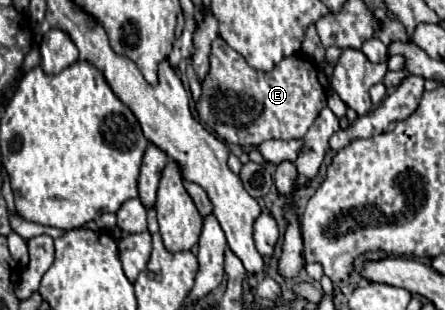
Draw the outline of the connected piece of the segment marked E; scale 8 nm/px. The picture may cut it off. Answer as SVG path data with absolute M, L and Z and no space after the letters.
M220 36L212 42L210 72L202 82L202 98L196 110L202 122L228 144L252 148L274 138L302 138L322 108L326 108L326 90L318 80L318 68L302 54L284 58L272 72L258 72Z

